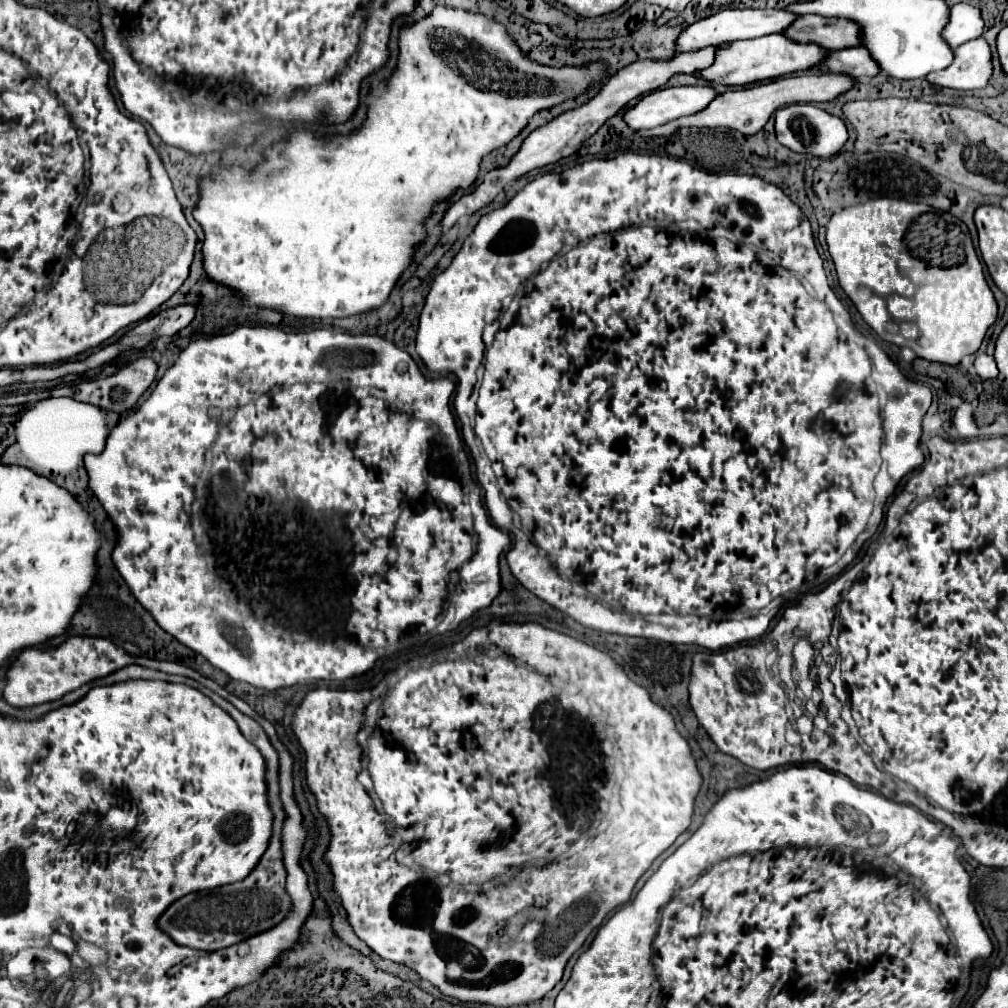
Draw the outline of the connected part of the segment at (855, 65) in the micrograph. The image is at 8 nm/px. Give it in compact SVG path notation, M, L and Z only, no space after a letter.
M848 47L842 51L830 51L814 69L834 71L854 79L874 77L880 71L864 47Z

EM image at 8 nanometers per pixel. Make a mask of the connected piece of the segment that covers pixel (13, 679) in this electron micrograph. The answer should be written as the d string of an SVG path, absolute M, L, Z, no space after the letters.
M72 635L58 647L50 649L28 647L18 655L6 673L4 699L14 707L31 707L44 701L54 701L96 677L106 677L108 673L132 663L136 663L136 659L130 659L122 647L114 647L108 639L88 635Z

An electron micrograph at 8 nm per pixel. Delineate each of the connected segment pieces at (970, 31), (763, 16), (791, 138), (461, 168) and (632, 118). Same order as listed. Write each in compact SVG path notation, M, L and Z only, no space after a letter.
M958 3L950 9L950 19L942 29L942 39L946 39L946 43L956 49L958 45L980 37L982 29L984 21L980 17L980 9L968 3Z
M764 9L764 11L718 11L718 15L710 15L710 19L702 19L690 27L686 27L680 37L676 39L676 47L674 51L700 51L702 47L720 47L732 41L740 41L740 39L756 39L756 37L764 37L764 35L772 35L772 33L780 33L782 29L786 29L792 21L796 19L796 15L788 13L788 11L776 11L776 9Z
M808 103L786 105L786 107L778 109L774 113L774 117L776 117L776 137L778 137L778 141L794 153L806 153L806 155L812 155L812 157L830 159L836 153L840 153L840 149L846 145L846 141L850 137L848 129L846 129L846 125L840 117L834 117L834 115L826 113L824 109L808 105Z
M436 7L426 19L414 25L406 25L400 31L398 69L388 83L374 87L370 91L368 119L362 125L362 129L353 131L348 136L331 135L331 137L329 135L316 137L309 130L294 129L289 131L286 139L276 142L276 145L264 151L264 161L254 171L246 171L240 167L220 169L208 179L200 181L200 201L194 209L194 219L202 225L204 235L206 235L202 253L204 253L204 267L206 267L208 277L210 279L220 277L218 283L235 290L238 295L242 295L242 298L252 299L252 303L256 303L258 307L270 307L270 309L296 315L296 317L340 319L340 317L350 317L350 315L380 307L388 299L400 273L408 267L414 245L424 237L422 223L424 223L424 217L430 213L432 205L438 199L448 197L454 189L472 185L480 171L480 159L486 153L508 143L514 135L518 135L534 113L580 95L588 85L596 85L600 77L606 79L606 69L602 63L592 63L588 67L560 67L560 69L538 65L520 53L520 49L508 37L506 29L500 23L486 19L484 15L478 15L478 13Z
M712 87L658 89L644 95L634 107L622 111L622 119L634 131L652 129L704 109L716 95Z

